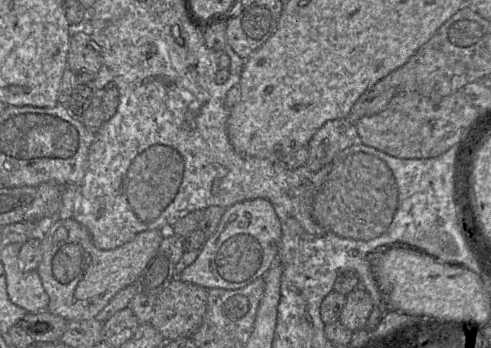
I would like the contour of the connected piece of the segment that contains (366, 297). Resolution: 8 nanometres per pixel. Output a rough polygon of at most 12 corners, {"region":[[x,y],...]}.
{"region":[[364,288],[346,296],[339,321],[352,332],[363,329],[373,301]]}

